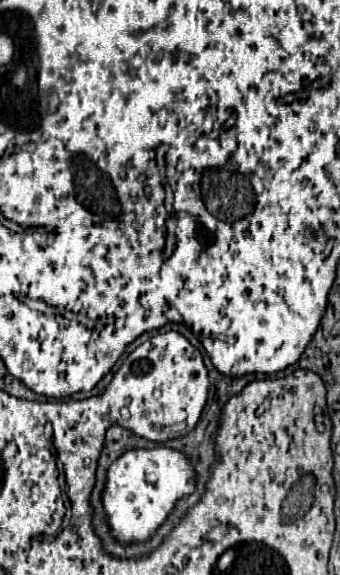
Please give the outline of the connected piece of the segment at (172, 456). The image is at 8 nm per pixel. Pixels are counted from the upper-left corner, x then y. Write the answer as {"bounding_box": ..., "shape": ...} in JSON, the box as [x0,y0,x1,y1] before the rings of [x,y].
{"bounding_box":[103,448,195,544],"shape":[[[173,448],[129,450],[115,460],[107,474],[107,488],[103,492],[103,506],[107,522],[117,540],[129,544],[149,540],[165,522],[175,502],[195,488],[195,472],[189,458]]]}

